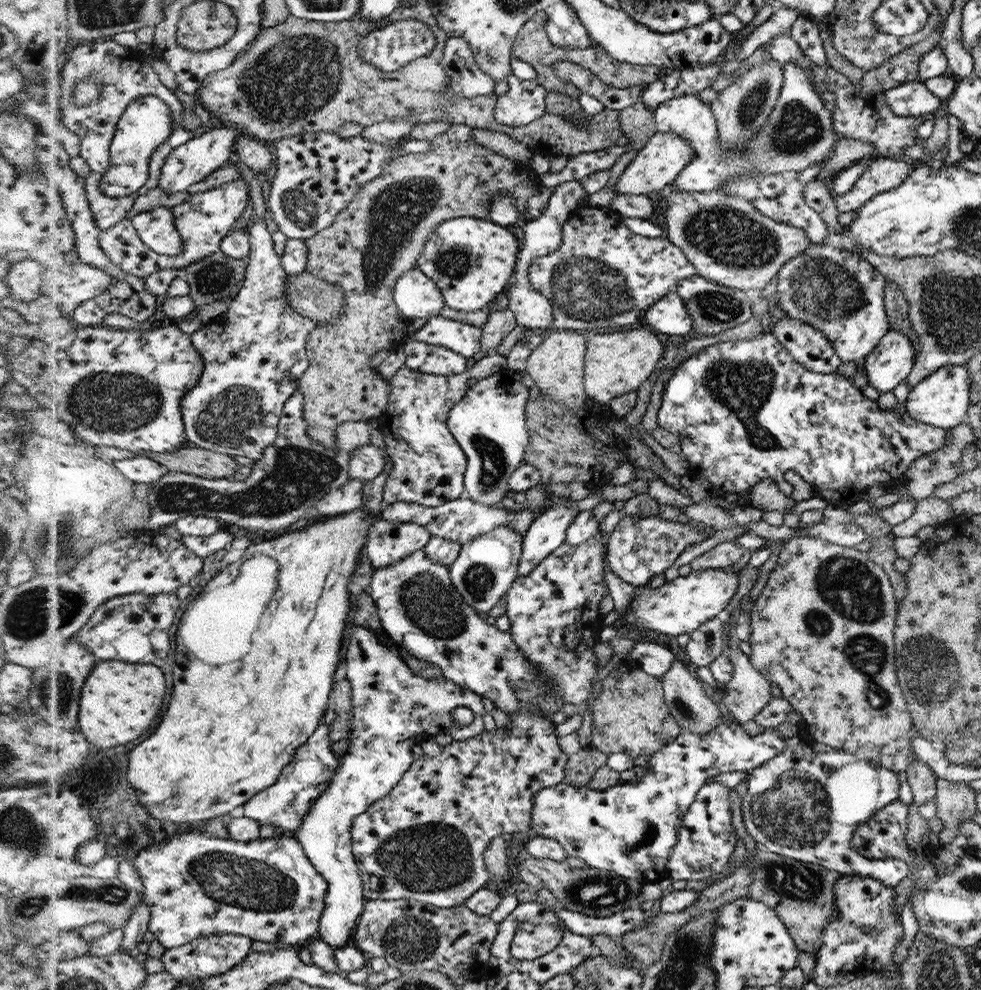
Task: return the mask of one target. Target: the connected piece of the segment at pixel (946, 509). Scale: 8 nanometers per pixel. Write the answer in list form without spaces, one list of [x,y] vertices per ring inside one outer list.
[[[929,497],[915,505],[915,512],[906,521],[893,526],[891,533],[897,536],[914,536],[924,526],[937,527],[954,515],[947,501]]]

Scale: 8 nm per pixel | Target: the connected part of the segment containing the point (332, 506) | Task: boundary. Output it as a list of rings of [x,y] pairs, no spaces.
[[[348,480],[338,490],[326,494],[324,498],[315,504],[315,508],[321,516],[329,517],[340,513],[347,513],[362,506],[362,489],[365,482],[360,480]]]

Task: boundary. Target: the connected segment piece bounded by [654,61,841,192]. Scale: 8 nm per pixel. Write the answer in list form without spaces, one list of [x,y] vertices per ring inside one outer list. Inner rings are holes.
[[[788,61],[785,65],[782,92],[767,124],[741,146],[727,146],[719,142],[718,122],[714,112],[697,94],[677,96],[657,106],[654,111],[655,130],[673,132],[687,138],[694,151],[694,160],[688,162],[676,177],[671,184],[673,188],[690,192],[712,191],[752,173],[760,173],[762,176],[790,173],[793,177],[794,173],[800,174],[810,165],[819,165],[828,159],[841,137],[835,132],[832,112],[824,106],[823,98],[820,98],[821,90],[809,81],[813,78],[808,78],[796,61]]]

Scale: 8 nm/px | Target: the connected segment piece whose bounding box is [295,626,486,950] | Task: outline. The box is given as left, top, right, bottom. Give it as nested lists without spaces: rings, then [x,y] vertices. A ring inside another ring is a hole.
[[[352,626],[351,635],[350,635],[350,643],[348,644],[348,650],[346,652],[346,666],[348,671],[346,671],[346,678],[350,681],[352,687],[352,714],[353,714],[353,731],[350,733],[349,738],[351,740],[350,749],[348,749],[345,753],[342,753],[339,759],[339,768],[335,771],[335,776],[333,776],[333,780],[331,784],[328,785],[327,790],[321,794],[319,798],[313,805],[311,806],[311,810],[305,818],[303,819],[302,827],[295,833],[295,838],[299,840],[299,843],[302,844],[304,854],[310,860],[312,864],[318,869],[320,875],[323,876],[324,879],[327,880],[327,898],[326,898],[326,909],[324,910],[323,916],[320,917],[319,920],[319,928],[317,938],[320,938],[326,944],[329,944],[334,950],[351,946],[353,934],[355,932],[355,926],[358,924],[359,916],[363,913],[364,904],[366,898],[364,896],[364,888],[363,888],[363,879],[360,878],[359,866],[356,866],[356,859],[354,856],[354,847],[352,846],[352,826],[354,825],[354,820],[359,814],[364,813],[369,809],[369,806],[375,804],[377,800],[384,798],[387,796],[392,789],[395,788],[401,778],[403,778],[403,774],[407,772],[413,762],[415,762],[412,757],[412,746],[414,744],[421,744],[422,742],[426,742],[426,740],[434,739],[437,734],[449,734],[453,740],[468,740],[469,738],[474,738],[479,736],[481,732],[484,732],[484,720],[482,716],[485,714],[484,704],[482,703],[482,696],[478,693],[472,692],[463,686],[458,686],[455,682],[450,682],[446,680],[443,676],[440,678],[435,678],[434,680],[426,680],[417,674],[414,674],[410,667],[403,661],[403,658],[399,655],[400,650],[399,644],[396,644],[391,640],[384,630],[382,631],[370,631],[370,629],[364,629],[364,627],[356,627]],[[387,637],[388,645],[382,645],[378,638]],[[458,706],[466,706],[466,708],[470,708],[474,714],[474,720],[468,726],[464,727],[455,727],[452,722],[452,711],[456,710]]]

